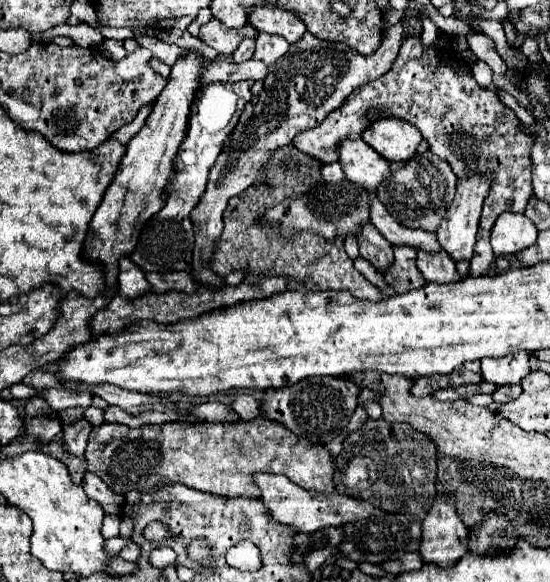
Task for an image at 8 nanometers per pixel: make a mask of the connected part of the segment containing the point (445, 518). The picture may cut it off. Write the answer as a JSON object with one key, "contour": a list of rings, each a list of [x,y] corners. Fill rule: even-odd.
{"contour":[[[437,494],[431,510],[423,520],[421,556],[425,562],[439,566],[455,564],[469,548],[469,530],[459,518],[455,496]]]}

